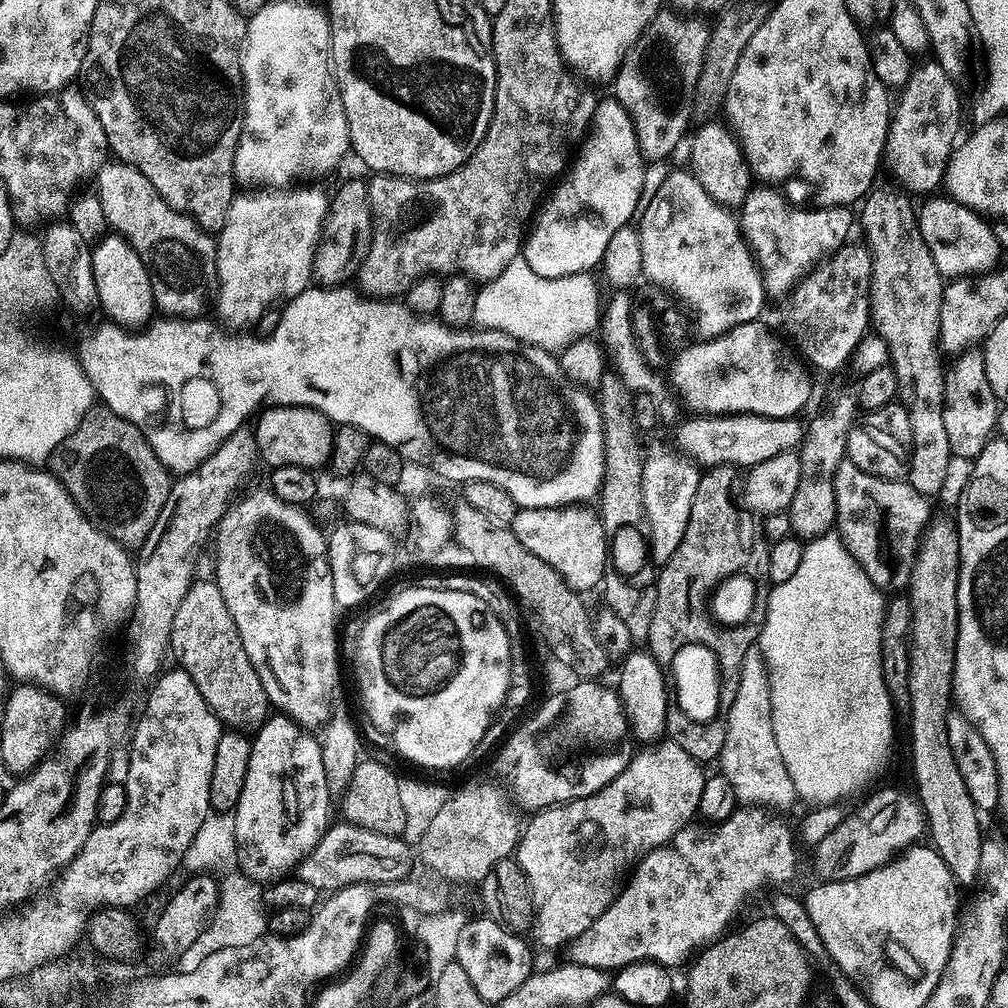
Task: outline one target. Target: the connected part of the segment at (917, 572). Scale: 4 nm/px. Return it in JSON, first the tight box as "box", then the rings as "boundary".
{"box":[906,519,985,885],"boundary":[[[933,519],[924,529],[918,543],[916,561],[906,595],[912,607],[912,661],[910,662],[910,713],[908,730],[912,738],[912,772],[916,778],[915,793],[926,815],[926,828],[932,832],[931,847],[952,871],[957,885],[975,885],[980,875],[980,859],[985,837],[980,836],[981,813],[974,798],[958,770],[954,750],[948,737],[948,718],[954,708],[952,698],[952,675],[956,661],[956,639],[958,638],[958,578],[960,577],[960,539],[956,525],[951,519]]]}

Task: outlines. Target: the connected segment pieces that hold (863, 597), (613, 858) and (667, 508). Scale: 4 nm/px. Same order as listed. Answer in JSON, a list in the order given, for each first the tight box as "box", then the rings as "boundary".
[{"box":[758,531,894,806],"boundary":[[[835,531],[807,541],[802,550],[802,562],[798,565],[798,571],[791,578],[786,578],[786,582],[771,585],[768,594],[768,609],[760,631],[758,647],[770,682],[770,710],[774,726],[774,742],[778,742],[778,751],[782,753],[782,762],[786,762],[786,770],[790,770],[790,780],[794,782],[797,797],[801,801],[805,800],[808,806],[839,805],[844,802],[840,800],[848,800],[855,792],[862,791],[888,764],[888,755],[892,752],[894,709],[890,694],[886,690],[886,678],[882,678],[882,622],[885,607],[885,593],[876,588],[874,582],[870,582],[866,570],[862,570],[862,566],[850,554],[850,550],[846,550],[846,546]]]},{"box":[514,738,706,948],"boundary":[[[667,738],[640,751],[633,755],[626,770],[602,786],[602,790],[587,798],[568,800],[553,808],[541,808],[528,825],[523,825],[514,858],[528,882],[531,901],[538,906],[536,932],[548,948],[567,945],[582,934],[582,930],[589,928],[616,901],[622,881],[644,855],[670,843],[678,830],[697,819],[706,779],[705,765]]]},{"box":[642,452,702,566],"boundary":[[[664,452],[661,456],[649,455],[642,470],[644,518],[647,531],[654,540],[656,535],[656,540],[660,543],[654,548],[654,560],[657,560],[657,565],[660,566],[671,558],[676,544],[682,542],[686,534],[686,522],[690,522],[690,506],[694,506],[694,490],[698,490],[698,482],[702,475],[701,469],[687,456],[672,452]]]}]

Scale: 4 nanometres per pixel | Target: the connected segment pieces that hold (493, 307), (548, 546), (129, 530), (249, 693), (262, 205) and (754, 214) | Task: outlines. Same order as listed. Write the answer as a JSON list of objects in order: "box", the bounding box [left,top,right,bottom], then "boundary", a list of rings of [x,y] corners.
[{"box":[472,258,602,354],"boundary":[[[518,258],[510,262],[498,278],[479,285],[472,324],[476,328],[510,334],[510,338],[518,338],[524,344],[559,354],[575,340],[592,336],[597,331],[602,315],[602,296],[600,300],[601,285],[598,280],[596,285],[594,277],[592,272],[579,272],[560,278],[542,278],[542,274],[534,274],[534,270]]]},{"box":[514,506,610,594],"boundary":[[[561,506],[558,508],[522,508],[517,511],[514,531],[518,542],[530,550],[530,554],[538,554],[542,562],[554,566],[563,580],[581,594],[588,594],[592,587],[599,585],[604,579],[604,571],[610,564],[608,538],[604,535],[604,522],[595,511],[587,512],[582,506]]]},{"box":[50,406,173,550],"boundary":[[[103,406],[90,409],[76,429],[53,450],[50,471],[89,522],[129,550],[143,544],[154,522],[158,522],[158,514],[162,514],[162,506],[166,506],[173,481],[168,469],[158,462],[154,450],[150,450],[150,442],[146,442],[138,426]]]},{"box":[170,579,270,734],"boundary":[[[197,579],[186,590],[186,598],[182,598],[178,614],[174,614],[170,652],[176,655],[175,663],[194,678],[194,686],[198,686],[206,706],[210,706],[221,725],[245,734],[255,733],[264,725],[270,715],[268,695],[250,658],[246,658],[238,626],[230,618],[222,590],[211,579]]]},{"box":[214,186,329,330],"boundary":[[[292,186],[292,187],[289,187],[287,190],[256,190],[256,191],[253,191],[251,194],[244,194],[244,195],[248,195],[248,196],[237,195],[235,197],[235,199],[233,199],[232,205],[230,206],[230,210],[226,214],[226,222],[220,228],[218,235],[215,237],[215,241],[216,241],[216,283],[214,285],[214,308],[215,308],[215,304],[216,304],[216,316],[217,316],[217,317],[215,316],[215,319],[217,321],[219,321],[219,323],[221,325],[223,325],[223,327],[225,329],[228,329],[228,330],[251,329],[258,322],[258,318],[262,318],[262,314],[266,314],[266,310],[270,307],[273,307],[273,305],[275,305],[277,303],[276,299],[278,299],[280,295],[284,295],[284,298],[291,298],[291,297],[297,296],[298,294],[302,294],[303,292],[306,291],[307,288],[309,288],[310,283],[313,281],[313,279],[312,279],[312,258],[313,258],[314,254],[316,253],[316,245],[319,243],[319,240],[320,240],[320,234],[322,231],[322,227],[324,225],[324,215],[325,215],[325,213],[328,212],[328,202],[329,202],[329,197],[326,195],[326,192],[325,192],[325,196],[324,196],[324,192],[322,189],[312,188],[312,187],[316,187],[316,186]]]},{"box":[738,186,854,297],"boundary":[[[772,186],[753,187],[738,209],[738,219],[740,233],[764,280],[765,293],[769,297],[787,297],[821,260],[849,243],[852,224],[854,228],[854,212],[848,206],[795,208],[776,192],[779,191]]]}]

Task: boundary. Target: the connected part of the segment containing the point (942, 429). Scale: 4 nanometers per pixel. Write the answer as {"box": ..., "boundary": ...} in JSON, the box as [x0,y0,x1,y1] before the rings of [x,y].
{"box":[858,190,954,497],"boundary":[[[873,190],[864,197],[862,207],[864,209],[858,212],[858,224],[864,227],[863,239],[866,241],[868,252],[872,256],[872,280],[868,283],[868,306],[870,309],[870,324],[876,335],[885,340],[888,347],[888,359],[891,363],[894,374],[898,378],[898,400],[904,405],[910,418],[910,430],[912,431],[912,461],[908,467],[907,481],[914,486],[914,490],[918,490],[926,497],[935,497],[935,492],[940,492],[944,488],[944,483],[948,480],[948,471],[952,468],[954,457],[950,450],[950,438],[946,438],[946,422],[942,422],[942,410],[944,409],[944,377],[946,375],[946,364],[940,361],[942,357],[942,345],[940,343],[940,311],[942,310],[942,298],[944,297],[944,289],[946,287],[945,277],[941,276],[938,266],[934,266],[934,258],[930,254],[930,250],[926,246],[926,242],[922,238],[918,227],[917,217],[914,215],[914,204],[912,204],[907,195],[903,191],[896,192],[879,192]]]}

